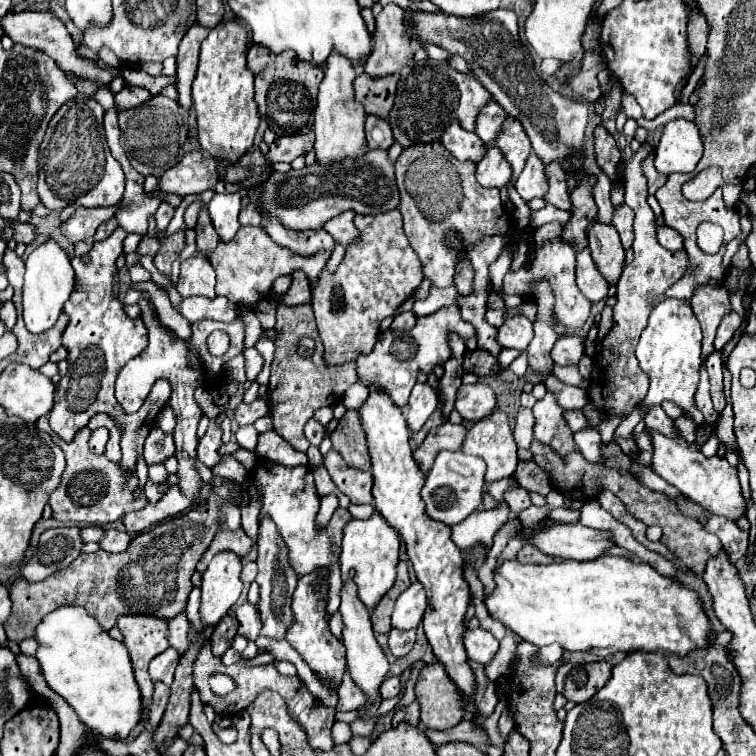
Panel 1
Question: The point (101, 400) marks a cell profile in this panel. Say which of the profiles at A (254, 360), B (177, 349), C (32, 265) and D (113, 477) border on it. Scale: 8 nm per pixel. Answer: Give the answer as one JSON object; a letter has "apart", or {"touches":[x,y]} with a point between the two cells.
{"A":"apart","B":{"touches":[153,382]},"C":{"touches":[74,283]},"D":{"touches":[67,439]}}

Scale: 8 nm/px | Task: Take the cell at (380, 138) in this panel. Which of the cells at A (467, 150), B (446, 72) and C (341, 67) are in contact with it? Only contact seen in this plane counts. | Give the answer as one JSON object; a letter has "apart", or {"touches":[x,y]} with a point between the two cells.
{"A":"apart","B":{"touches":[390,128]},"C":{"touches":[364,132]}}

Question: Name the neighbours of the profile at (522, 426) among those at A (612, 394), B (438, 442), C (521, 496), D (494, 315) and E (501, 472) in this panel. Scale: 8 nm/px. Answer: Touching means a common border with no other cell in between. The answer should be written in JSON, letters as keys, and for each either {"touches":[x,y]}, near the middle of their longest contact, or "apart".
{"A":"apart","B":"apart","C":"apart","D":"apart","E":{"touches":[513,437]}}

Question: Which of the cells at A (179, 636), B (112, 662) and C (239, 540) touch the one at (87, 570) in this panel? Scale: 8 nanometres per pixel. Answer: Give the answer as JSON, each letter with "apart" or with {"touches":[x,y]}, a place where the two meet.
{"A":{"touches":[176,615]},"B":{"touches":[68,605]},"C":{"touches":[208,546]}}

